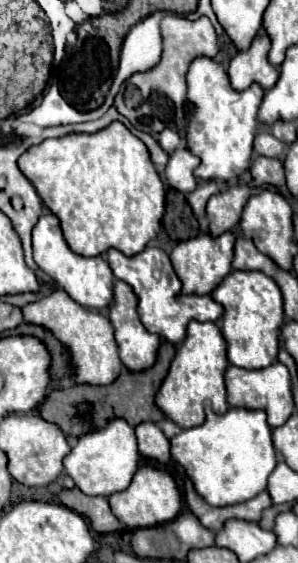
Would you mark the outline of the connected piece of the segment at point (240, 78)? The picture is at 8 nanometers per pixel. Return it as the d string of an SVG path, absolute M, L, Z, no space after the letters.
M258 32L258 36L252 40L250 48L244 52L238 52L230 66L228 66L228 78L230 86L234 90L246 90L250 84L260 84L264 90L270 90L278 80L278 70L268 62L268 50L270 50L270 38L266 32Z

